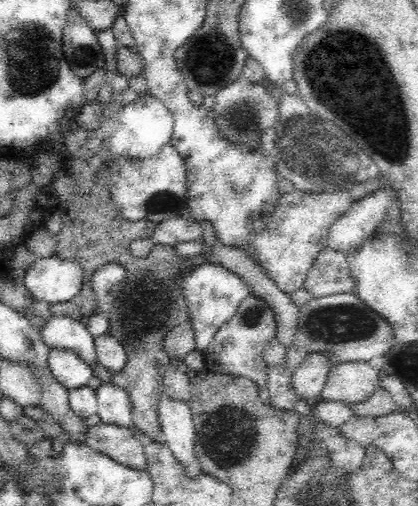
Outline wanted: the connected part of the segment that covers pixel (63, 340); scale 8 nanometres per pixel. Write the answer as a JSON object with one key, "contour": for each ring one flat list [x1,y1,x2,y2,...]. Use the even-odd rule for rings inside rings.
{"contour":[[51,316,41,328,41,336,49,349,71,350,89,364,91,369,95,368,98,362,95,339,84,322,67,316]]}

